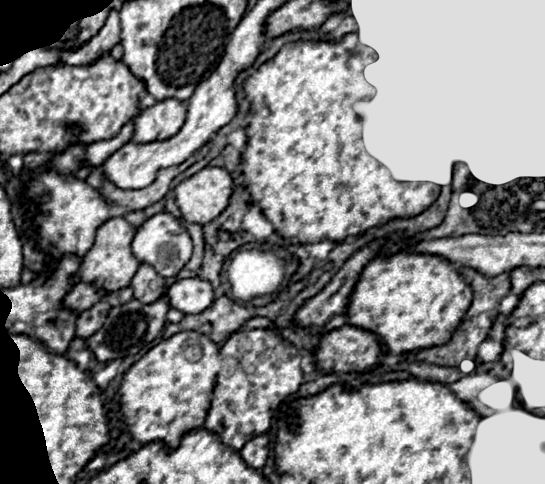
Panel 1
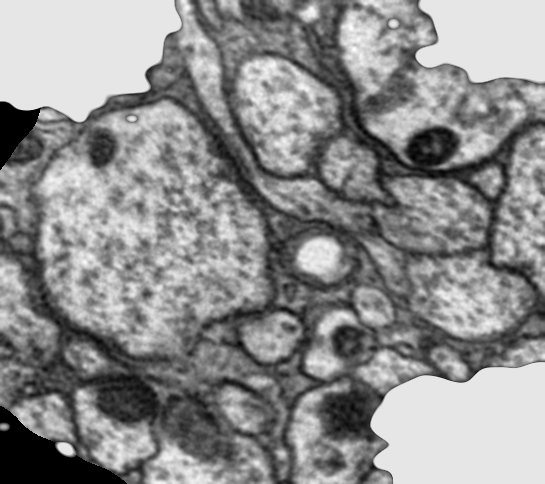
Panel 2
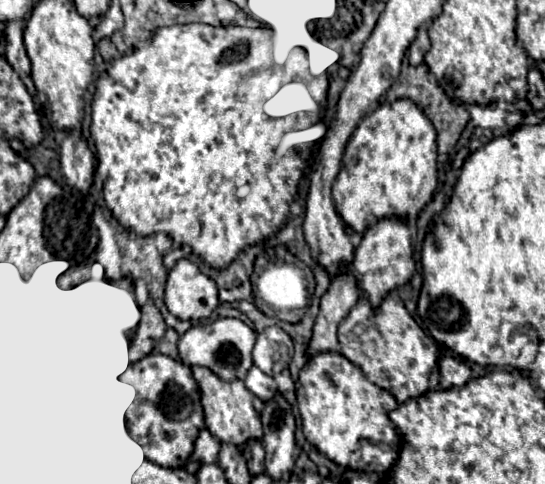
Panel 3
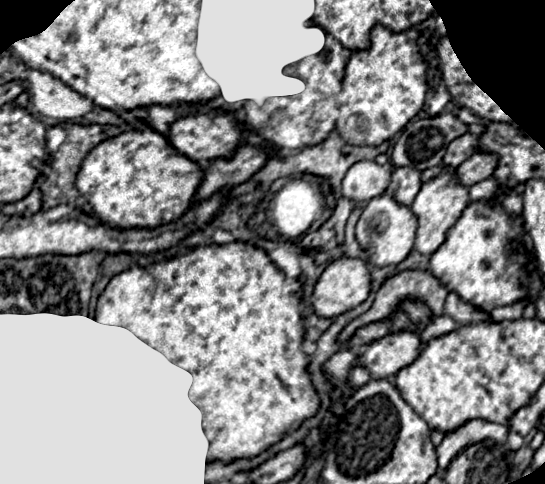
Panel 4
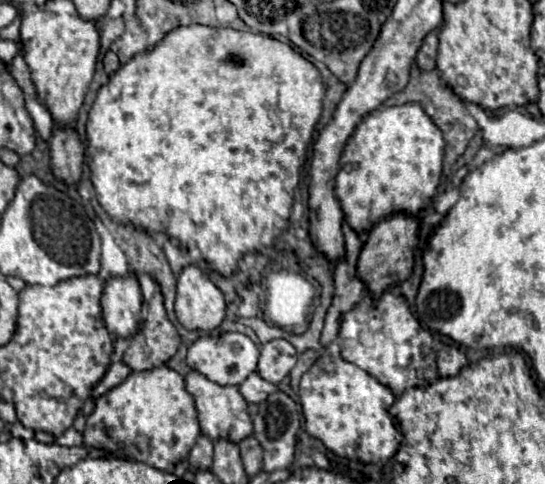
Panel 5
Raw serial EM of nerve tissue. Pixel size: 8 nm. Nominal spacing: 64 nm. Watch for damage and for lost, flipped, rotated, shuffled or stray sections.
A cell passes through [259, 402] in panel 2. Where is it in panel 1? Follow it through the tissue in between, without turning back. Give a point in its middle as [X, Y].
[163, 118]

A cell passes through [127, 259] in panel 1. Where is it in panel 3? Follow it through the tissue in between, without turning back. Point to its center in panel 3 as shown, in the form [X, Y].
[229, 413]

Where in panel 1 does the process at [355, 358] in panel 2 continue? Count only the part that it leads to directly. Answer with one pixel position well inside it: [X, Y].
[162, 242]

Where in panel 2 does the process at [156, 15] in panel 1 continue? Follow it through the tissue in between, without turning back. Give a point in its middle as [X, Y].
[113, 421]

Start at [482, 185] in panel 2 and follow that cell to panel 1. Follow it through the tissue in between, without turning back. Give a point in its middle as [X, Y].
[256, 451]

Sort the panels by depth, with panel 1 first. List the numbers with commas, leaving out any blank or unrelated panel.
1, 4, 5, 3, 2

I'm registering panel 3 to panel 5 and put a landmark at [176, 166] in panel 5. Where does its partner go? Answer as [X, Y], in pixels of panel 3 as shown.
[182, 164]

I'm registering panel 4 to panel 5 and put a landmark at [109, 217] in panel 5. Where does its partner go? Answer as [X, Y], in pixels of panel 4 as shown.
[329, 397]

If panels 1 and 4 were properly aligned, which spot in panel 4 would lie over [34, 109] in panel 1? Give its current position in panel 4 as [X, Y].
[515, 365]

